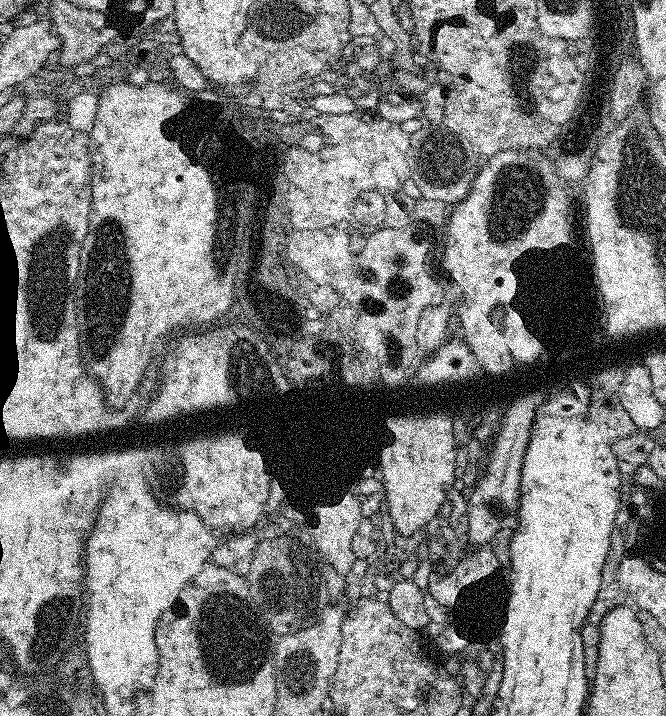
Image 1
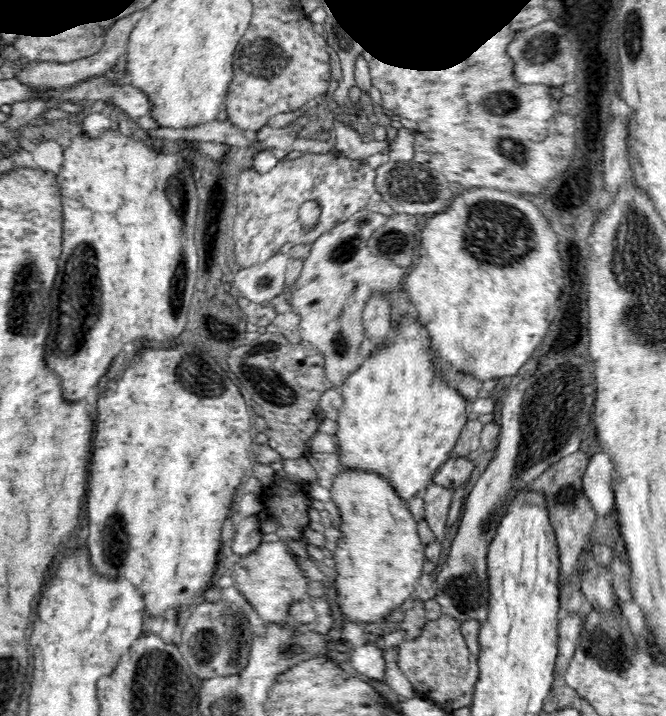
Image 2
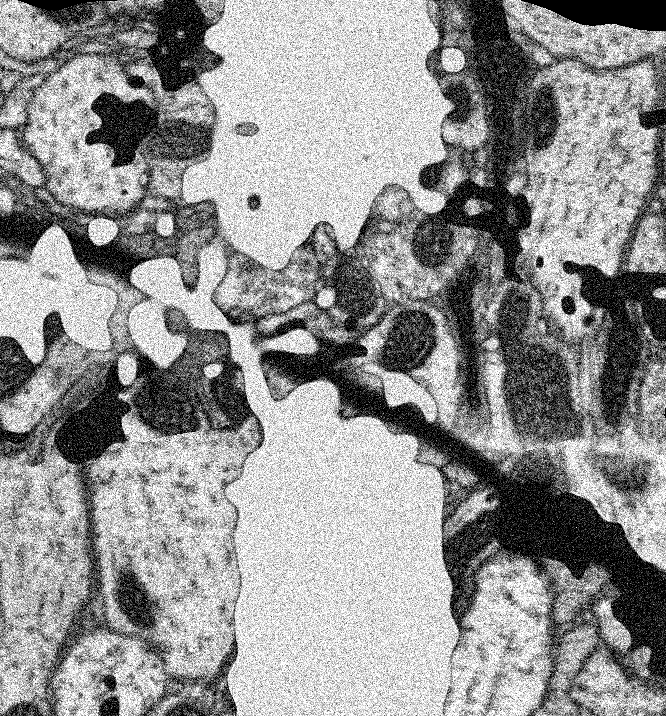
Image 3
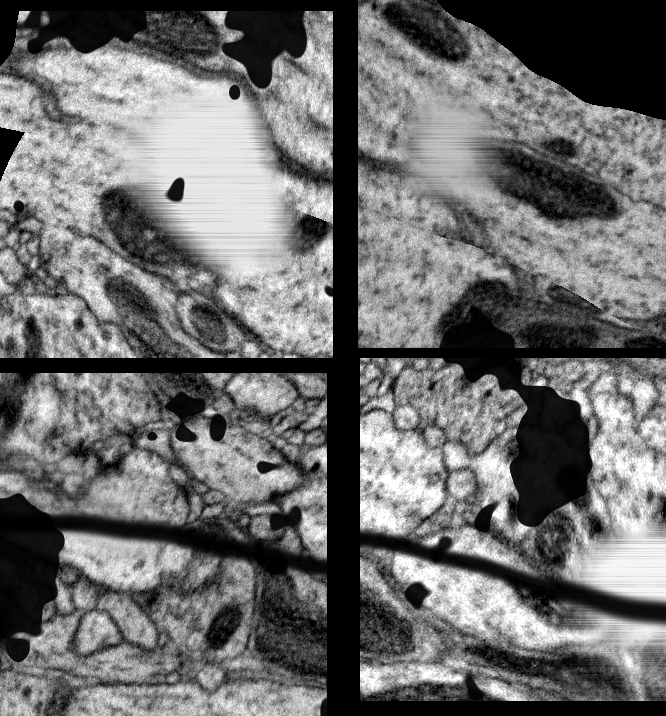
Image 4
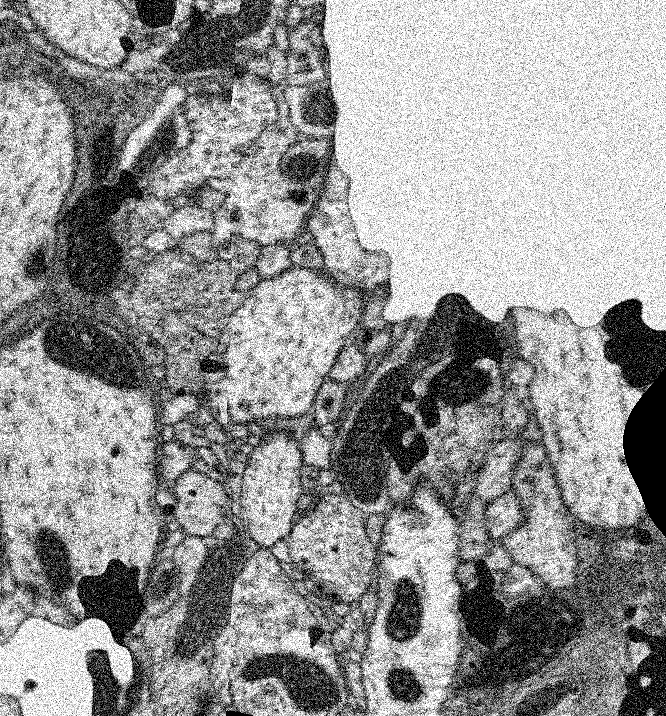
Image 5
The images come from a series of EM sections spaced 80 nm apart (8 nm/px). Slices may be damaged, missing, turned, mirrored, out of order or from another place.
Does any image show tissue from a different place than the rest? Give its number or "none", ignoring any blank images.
none

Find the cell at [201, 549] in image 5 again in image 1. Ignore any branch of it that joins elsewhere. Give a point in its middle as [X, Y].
[305, 663]

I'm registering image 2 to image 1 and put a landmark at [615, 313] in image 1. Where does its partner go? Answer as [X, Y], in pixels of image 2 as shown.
[599, 341]

